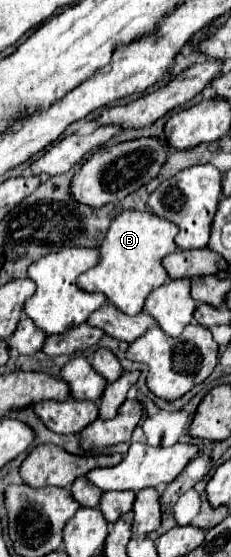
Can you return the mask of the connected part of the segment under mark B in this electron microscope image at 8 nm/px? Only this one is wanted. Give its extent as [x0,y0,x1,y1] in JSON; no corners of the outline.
[78,210,178,314]

